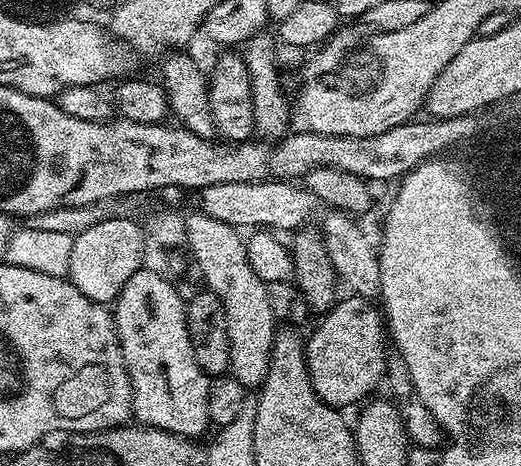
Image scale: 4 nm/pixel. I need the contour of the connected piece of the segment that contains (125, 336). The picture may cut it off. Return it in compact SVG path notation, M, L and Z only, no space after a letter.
M140 269L130 277L121 292L117 294L113 322L117 324L123 361L133 386L132 418L138 424L166 431L181 439L197 441L197 438L211 427L207 413L207 389L210 376L206 375L203 369L199 369L199 361L195 361L195 349L191 345L191 337L187 329L185 305L186 300L183 295L181 299L180 293L173 288L171 280L164 279L157 271Z

